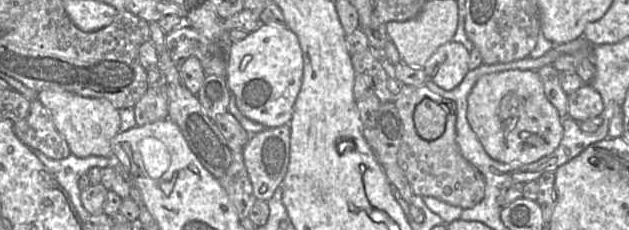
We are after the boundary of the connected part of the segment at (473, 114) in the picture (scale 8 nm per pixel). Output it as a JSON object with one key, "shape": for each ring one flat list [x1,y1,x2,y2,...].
{"shape":[[532,70,482,75,468,95,467,119,487,154,502,163,535,162,556,150,564,133,561,116,547,99,537,71]]}

